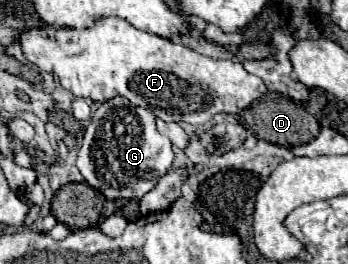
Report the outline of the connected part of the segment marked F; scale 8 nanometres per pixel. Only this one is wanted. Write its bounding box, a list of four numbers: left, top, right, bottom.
[18,16,268,124]

